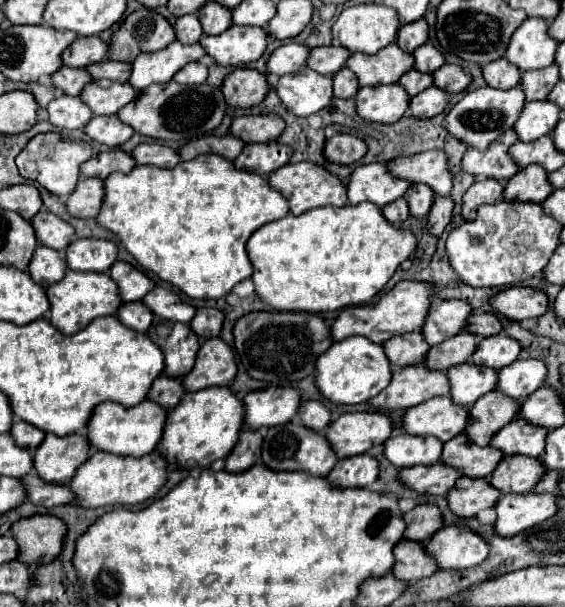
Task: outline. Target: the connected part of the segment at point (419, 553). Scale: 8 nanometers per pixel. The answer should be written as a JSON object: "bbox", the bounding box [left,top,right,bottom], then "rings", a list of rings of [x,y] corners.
{"bbox":[390,539,438,583],"rings":[[[402,539],[394,547],[394,567],[390,573],[402,581],[402,583],[414,583],[424,577],[430,577],[438,567],[434,567],[434,561],[422,551],[420,543]]]}

